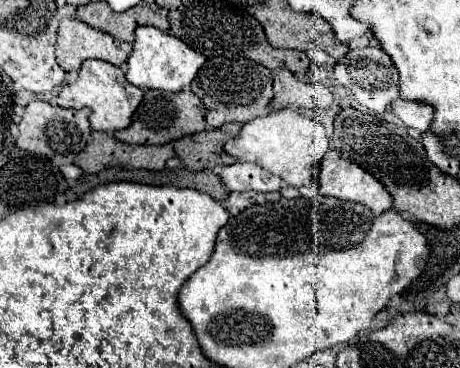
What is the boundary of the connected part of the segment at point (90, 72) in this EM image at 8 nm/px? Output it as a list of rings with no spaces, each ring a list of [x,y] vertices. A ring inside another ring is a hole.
[[[87,59],[81,69],[79,69],[79,79],[73,83],[63,85],[63,89],[57,95],[57,105],[59,107],[73,107],[73,109],[83,109],[89,107],[91,115],[89,115],[89,123],[93,131],[119,131],[125,129],[131,123],[131,115],[135,113],[137,105],[141,103],[141,89],[133,87],[125,75],[121,67],[109,65],[107,61],[101,59]]]

